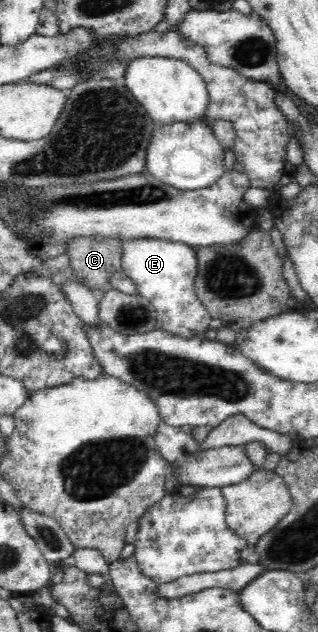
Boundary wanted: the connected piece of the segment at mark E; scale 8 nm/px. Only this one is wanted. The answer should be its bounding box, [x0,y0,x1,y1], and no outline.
[121,239,213,338]

